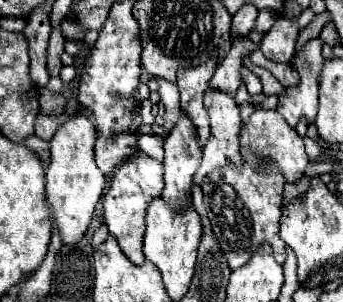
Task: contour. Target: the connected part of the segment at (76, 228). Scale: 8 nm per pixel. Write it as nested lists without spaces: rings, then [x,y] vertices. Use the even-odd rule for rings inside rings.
[[[81,109],[77,113],[81,115],[67,119],[51,139],[51,163],[47,165],[45,175],[47,201],[53,209],[53,219],[65,245],[77,245],[81,241],[91,223],[93,209],[105,191],[105,177],[97,169],[93,157],[93,141],[97,139],[93,119]]]

